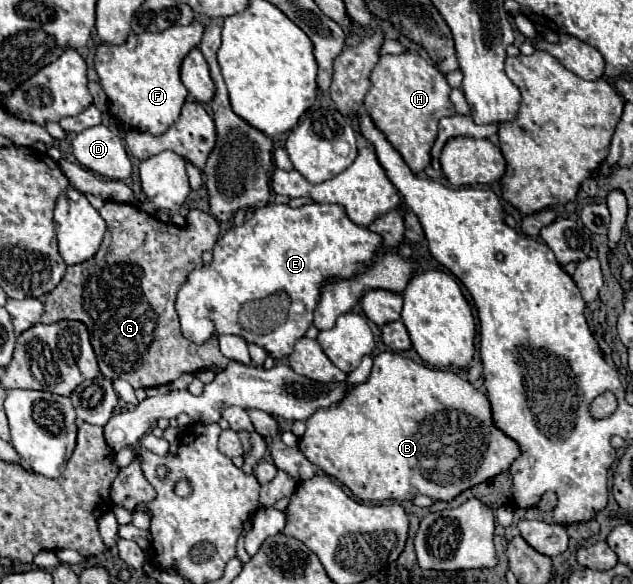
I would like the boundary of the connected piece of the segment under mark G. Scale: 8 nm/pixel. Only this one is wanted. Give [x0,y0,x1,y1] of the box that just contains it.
[41,200,231,388]

